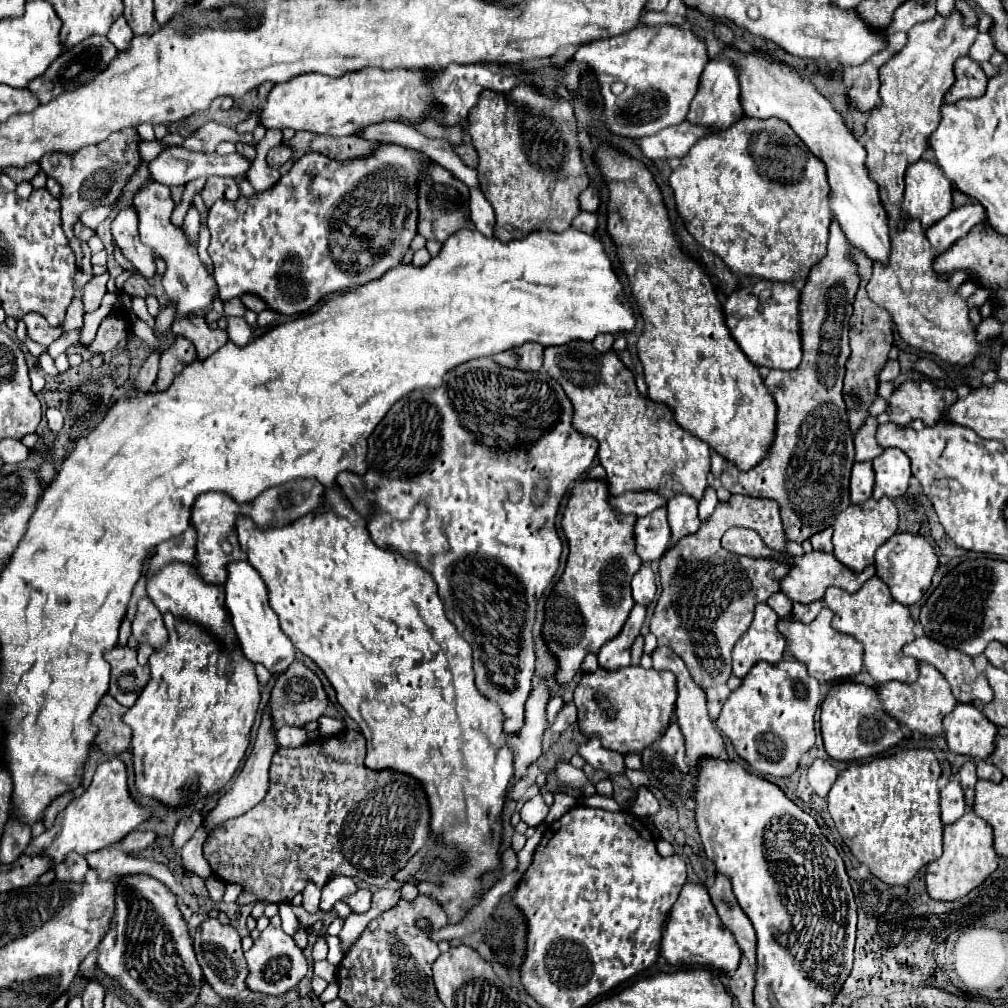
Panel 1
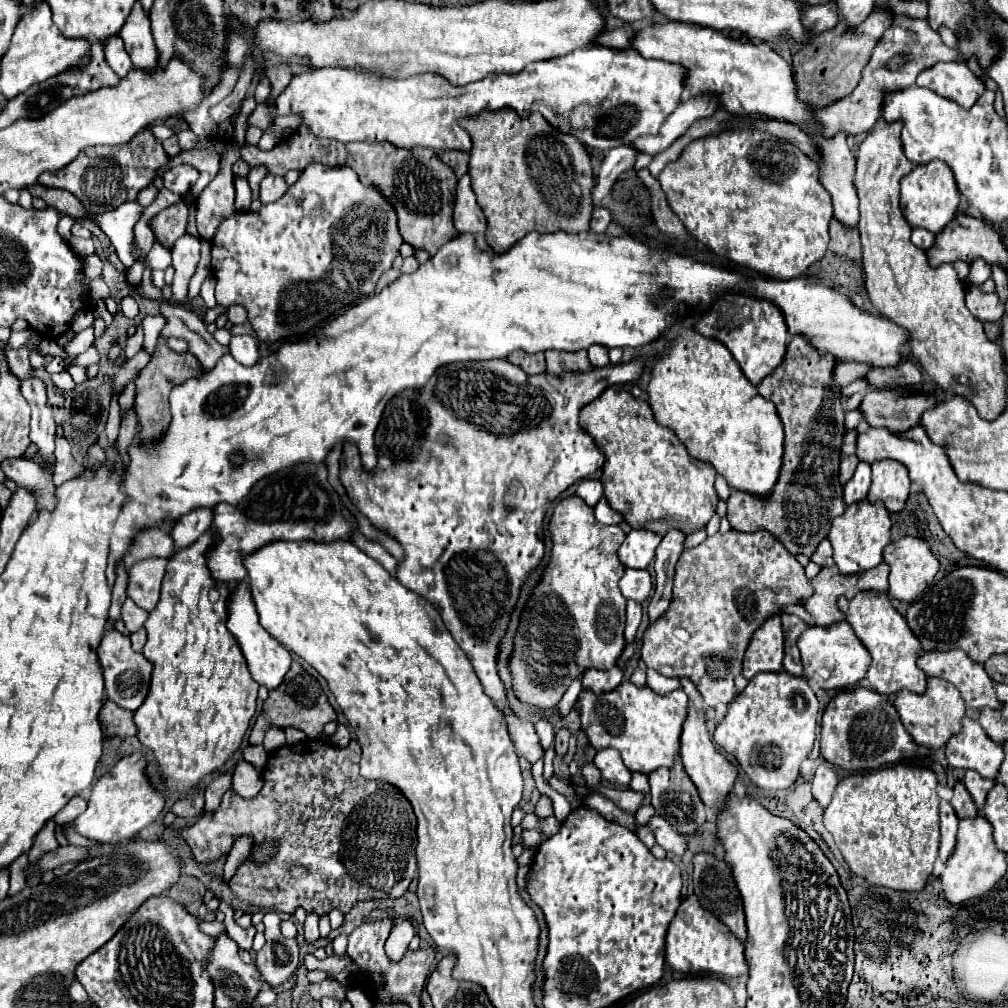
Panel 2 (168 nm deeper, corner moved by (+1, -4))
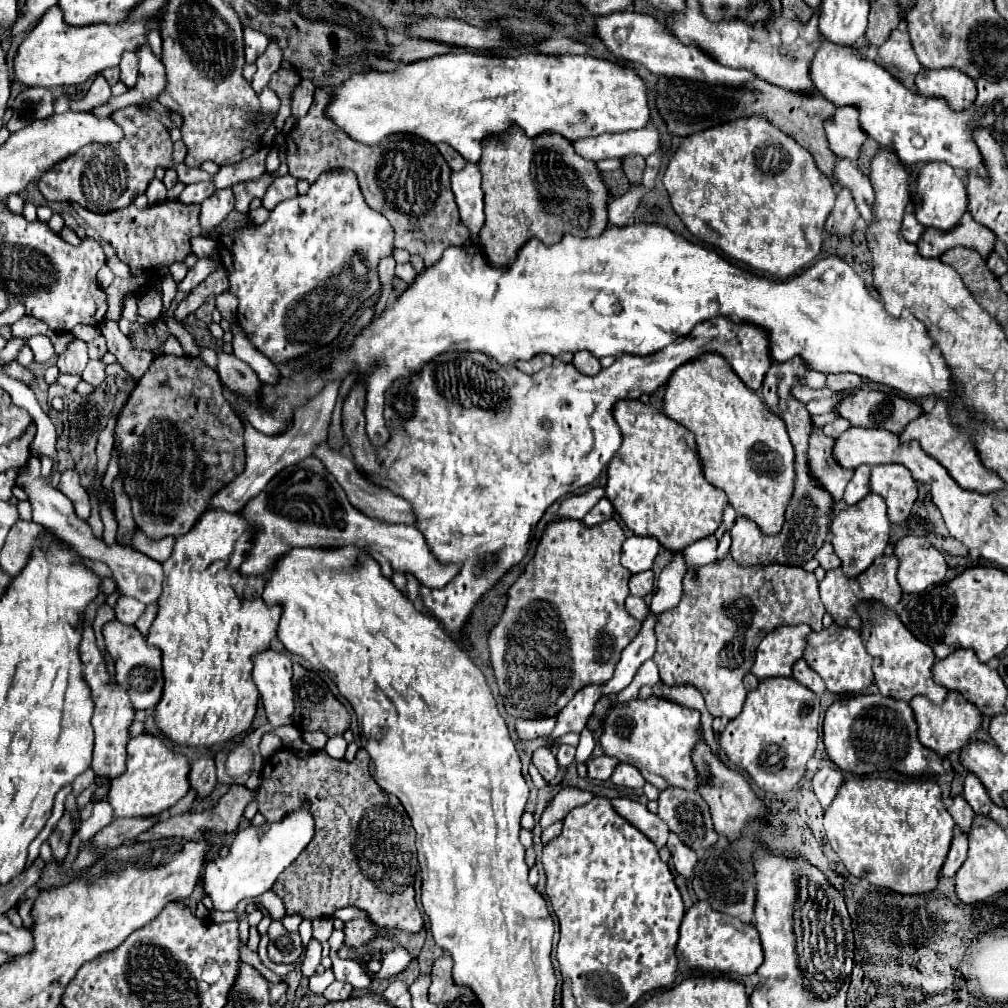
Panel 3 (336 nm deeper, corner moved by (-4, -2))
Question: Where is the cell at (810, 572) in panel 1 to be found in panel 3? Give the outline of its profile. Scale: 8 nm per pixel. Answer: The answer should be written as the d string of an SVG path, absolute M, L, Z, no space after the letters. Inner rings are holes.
M882 555L880 559L876 559L872 563L872 567L868 567L862 575L858 577L846 577L842 573L842 569L834 569L828 571L826 577L820 581L820 599L826 607L826 611L832 615L834 623L840 627L852 627L852 629L860 629L860 617L854 611L854 605L858 601L880 601L884 603L888 609L892 609L900 597L902 597L902 589L896 581L896 571L898 571L898 559L894 555Z

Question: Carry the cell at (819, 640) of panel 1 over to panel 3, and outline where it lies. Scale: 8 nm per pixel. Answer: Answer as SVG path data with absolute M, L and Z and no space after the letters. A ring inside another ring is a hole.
M832 623L830 627L826 627L822 631L812 631L806 637L804 659L822 677L826 689L832 693L860 693L860 691L868 689L874 679L872 667L878 663L866 651L858 631L854 631L850 627L838 627L836 623Z

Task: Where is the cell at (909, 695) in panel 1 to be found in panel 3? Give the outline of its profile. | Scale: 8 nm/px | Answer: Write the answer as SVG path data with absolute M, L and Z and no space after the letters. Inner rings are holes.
M948 691L942 705L930 703L924 695L916 695L910 701L910 707L912 707L914 719L918 723L920 743L924 747L936 751L938 755L948 755L952 751L958 751L962 745L966 745L982 721L980 711L968 699L962 699L962 695L958 695L958 691Z

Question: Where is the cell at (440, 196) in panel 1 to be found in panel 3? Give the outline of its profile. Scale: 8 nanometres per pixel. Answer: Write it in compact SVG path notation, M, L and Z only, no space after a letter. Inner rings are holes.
M316 89L308 115L298 119L296 127L286 135L286 163L290 175L314 183L318 175L328 169L352 169L358 175L366 203L392 223L396 231L396 249L420 255L426 267L434 265L446 247L466 245L470 231L462 225L454 193L450 191L452 169L446 159L442 159L436 145L414 135L392 135L380 145L358 143L324 117L328 99L328 91Z

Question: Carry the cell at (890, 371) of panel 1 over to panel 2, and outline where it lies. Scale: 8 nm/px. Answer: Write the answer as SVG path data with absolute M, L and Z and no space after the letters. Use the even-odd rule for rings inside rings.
M857 379L857 381L853 381L849 387L843 387L841 389L841 395L851 395L851 393L861 393L861 395L865 395L867 391L869 391L869 383L865 381L865 379Z

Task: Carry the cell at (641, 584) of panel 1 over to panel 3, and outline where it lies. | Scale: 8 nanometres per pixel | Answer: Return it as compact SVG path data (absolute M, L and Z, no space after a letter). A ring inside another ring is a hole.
M642 571L638 575L630 577L630 595L634 597L646 597L654 589L654 575L652 571Z

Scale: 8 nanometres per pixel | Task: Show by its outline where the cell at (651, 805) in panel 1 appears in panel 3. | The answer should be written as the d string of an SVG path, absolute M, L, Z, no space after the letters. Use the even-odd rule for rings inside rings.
M670 833L670 837L668 837L668 849L670 849L670 853L672 853L672 861L674 861L674 867L676 867L676 871L680 873L680 875L684 875L684 877L690 877L690 873L692 873L692 869L694 869L694 865L696 865L696 853L690 849L690 847L686 847L680 839L678 839L678 835L672 835Z

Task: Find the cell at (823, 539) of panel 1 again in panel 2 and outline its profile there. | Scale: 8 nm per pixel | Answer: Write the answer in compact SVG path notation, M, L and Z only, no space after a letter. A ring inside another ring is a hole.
M825 539L821 541L821 545L815 549L815 553L811 555L811 561L817 563L819 567L831 567L833 563L833 551L831 551L831 543Z

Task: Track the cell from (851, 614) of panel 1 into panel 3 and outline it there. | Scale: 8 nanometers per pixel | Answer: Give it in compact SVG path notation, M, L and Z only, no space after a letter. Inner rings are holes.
M858 603L858 615L862 617L860 635L870 655L880 657L880 667L874 667L874 681L884 697L894 697L902 701L910 701L914 695L926 695L934 703L942 703L946 697L946 687L934 683L932 679L932 665L936 661L934 651L926 647L926 643L914 639L908 627L898 619L896 613L878 611L870 603Z

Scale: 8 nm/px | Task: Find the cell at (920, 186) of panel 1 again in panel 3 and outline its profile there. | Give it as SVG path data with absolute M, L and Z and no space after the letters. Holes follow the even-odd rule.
M924 163L914 179L916 193L914 193L914 215L918 223L924 227L934 227L940 231L950 231L956 227L958 219L966 213L968 209L968 195L966 187L956 175L954 167L946 163Z

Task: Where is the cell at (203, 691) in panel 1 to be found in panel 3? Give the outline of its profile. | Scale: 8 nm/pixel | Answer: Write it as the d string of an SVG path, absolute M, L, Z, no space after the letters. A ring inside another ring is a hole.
M212 509L212 511L206 511L186 535L176 539L176 545L174 545L174 551L172 551L170 559L162 563L162 567L164 567L164 587L162 587L162 595L158 599L158 615L156 615L156 619L150 627L150 633L148 633L146 641L152 647L158 647L162 651L162 665L164 665L164 691L162 691L160 703L156 705L154 723L162 731L162 735L166 735L176 745L182 745L182 747L212 747L212 745L218 745L218 743L226 743L226 741L232 741L236 735L242 735L254 721L256 707L258 707L258 701L260 701L260 693L258 693L258 689L252 681L252 661L250 661L250 657L256 651L262 651L262 649L270 647L272 637L276 637L276 627L278 627L282 611L280 611L280 607L270 607L268 609L262 601L262 589L264 589L266 577L262 577L262 575L242 577L240 571L238 571L238 567L244 561L244 553L250 549L250 537L252 537L252 527L242 515Z

